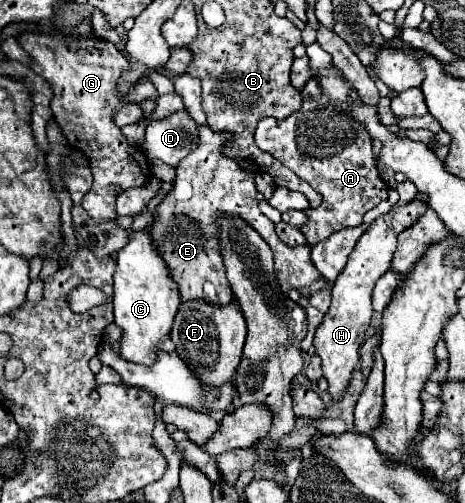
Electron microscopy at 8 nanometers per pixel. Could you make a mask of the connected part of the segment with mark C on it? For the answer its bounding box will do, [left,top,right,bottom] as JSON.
[113,228,179,364]

